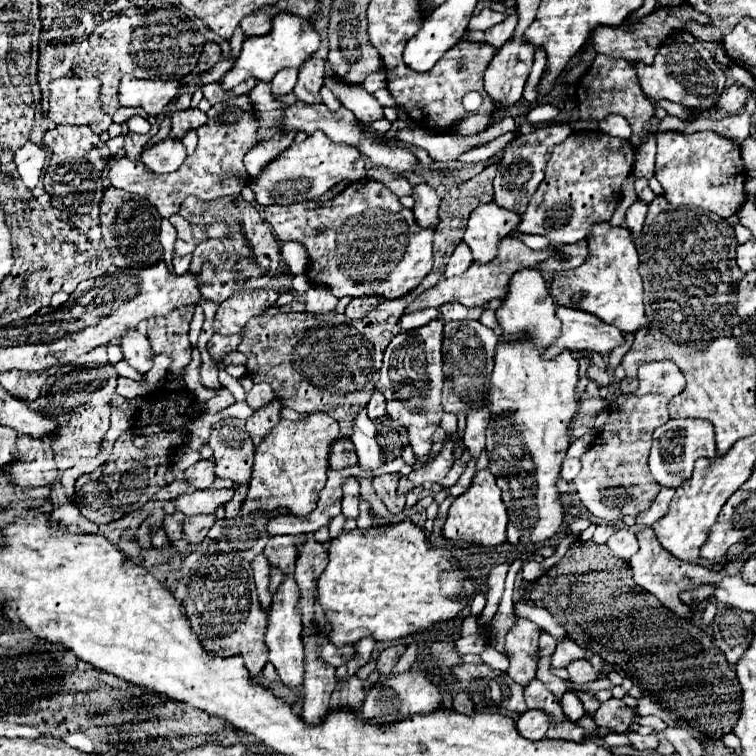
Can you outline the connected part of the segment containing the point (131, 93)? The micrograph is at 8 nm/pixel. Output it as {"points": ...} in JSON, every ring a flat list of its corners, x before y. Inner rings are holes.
{"points":[[126,75,120,85,118,99,128,107,142,107,148,115,158,115,176,95,180,83,176,79,136,79]]}

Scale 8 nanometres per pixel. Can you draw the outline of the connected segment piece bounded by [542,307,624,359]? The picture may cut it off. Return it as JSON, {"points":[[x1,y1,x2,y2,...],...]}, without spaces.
{"points":[[556,307,556,317,562,321,560,337,542,351,544,359,558,357,566,351,598,351,610,353,624,343,624,335,610,325,604,325,598,317,572,307]]}

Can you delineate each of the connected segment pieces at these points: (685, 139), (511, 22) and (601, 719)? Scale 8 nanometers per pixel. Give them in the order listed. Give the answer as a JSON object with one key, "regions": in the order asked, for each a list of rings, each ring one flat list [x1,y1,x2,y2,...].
{"regions":[[[712,131,700,133,658,133,656,135,656,179,664,187,664,197,670,205,696,205,720,215,722,219,734,215,746,199,744,193,744,165,740,147]],[[508,15,508,19,506,19,504,23,498,23,498,25,494,25,492,29,484,31,484,43,492,45,492,47,498,51,498,49,512,37,516,23,518,23,516,15]],[[608,699,594,713,594,723,614,733,624,733,634,719,636,719,636,713,630,707,626,707,622,699]]]}

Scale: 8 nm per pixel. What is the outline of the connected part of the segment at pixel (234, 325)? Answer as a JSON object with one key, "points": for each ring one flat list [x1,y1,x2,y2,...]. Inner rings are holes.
{"points":[[242,279,236,283,236,291,230,299,218,305,218,313,214,319,214,331,220,335,240,333,250,317,262,315,270,307,276,305,276,291,246,291,242,289]]}

